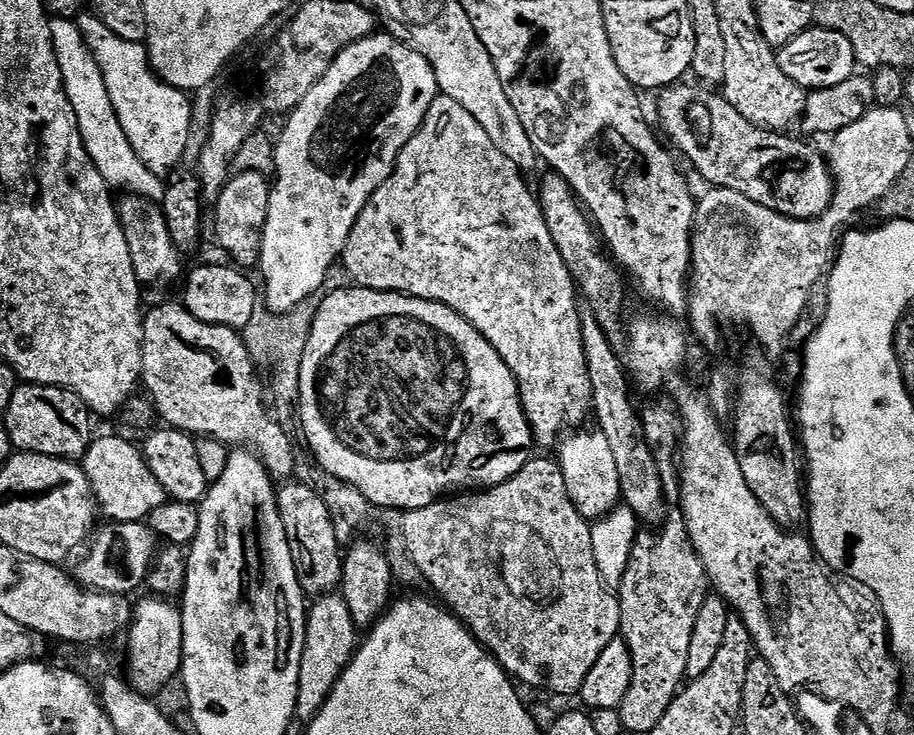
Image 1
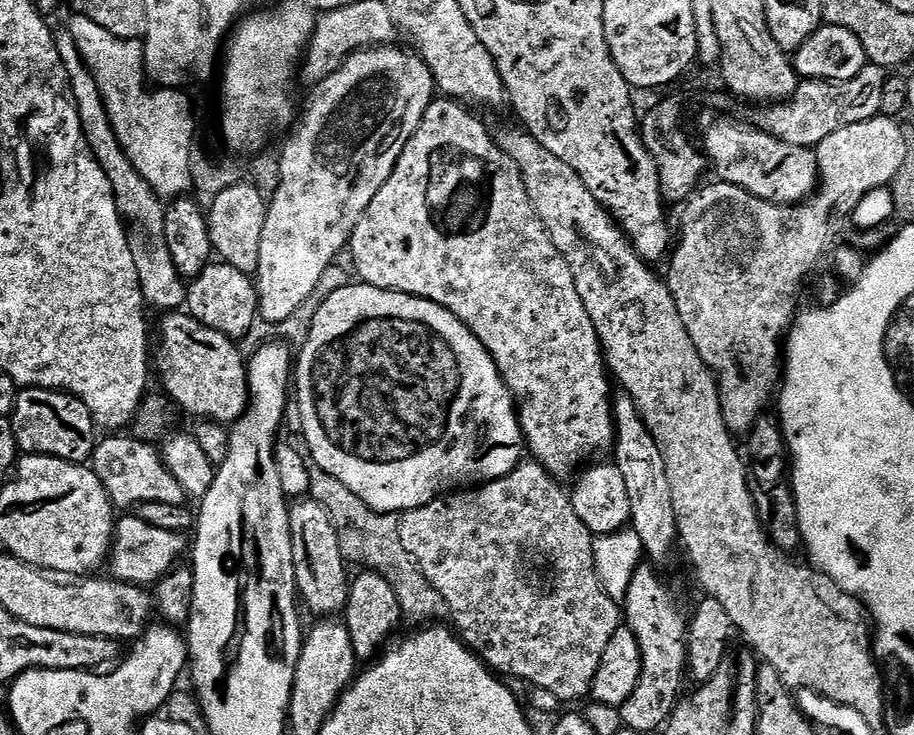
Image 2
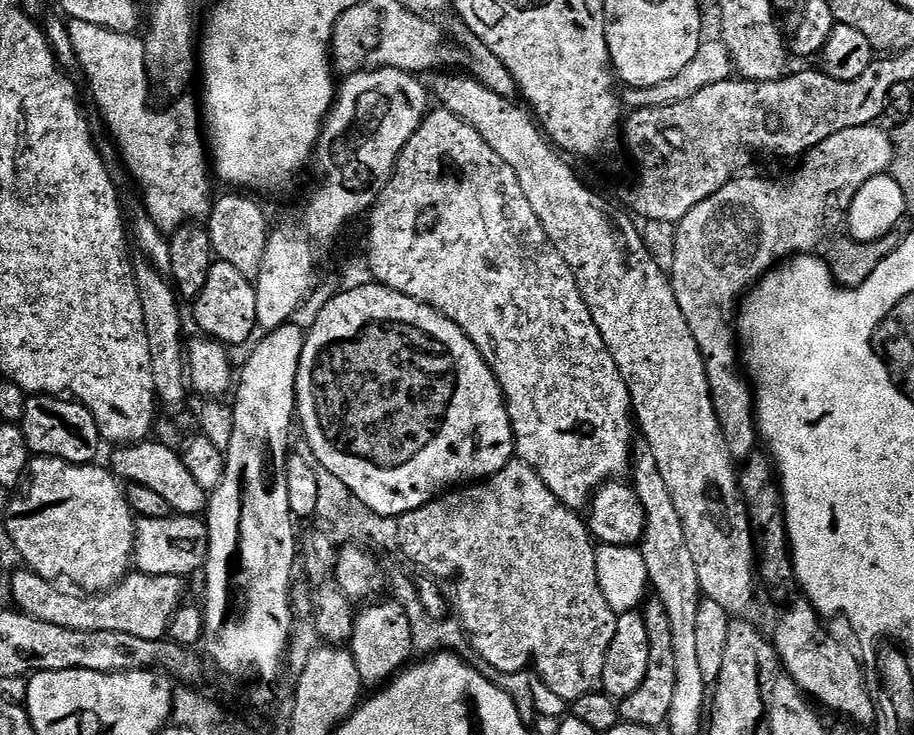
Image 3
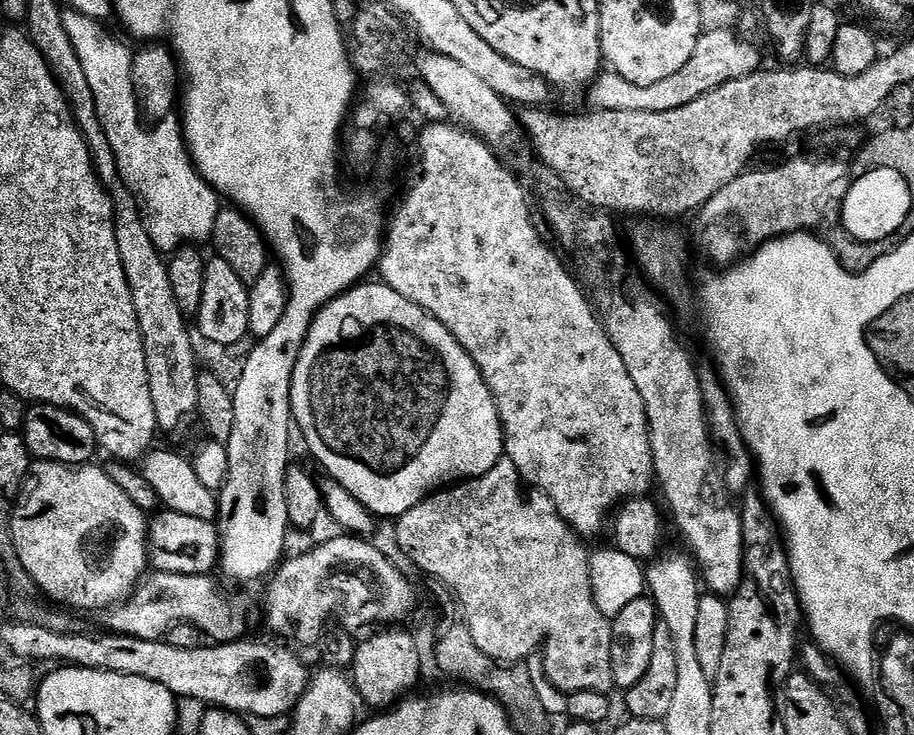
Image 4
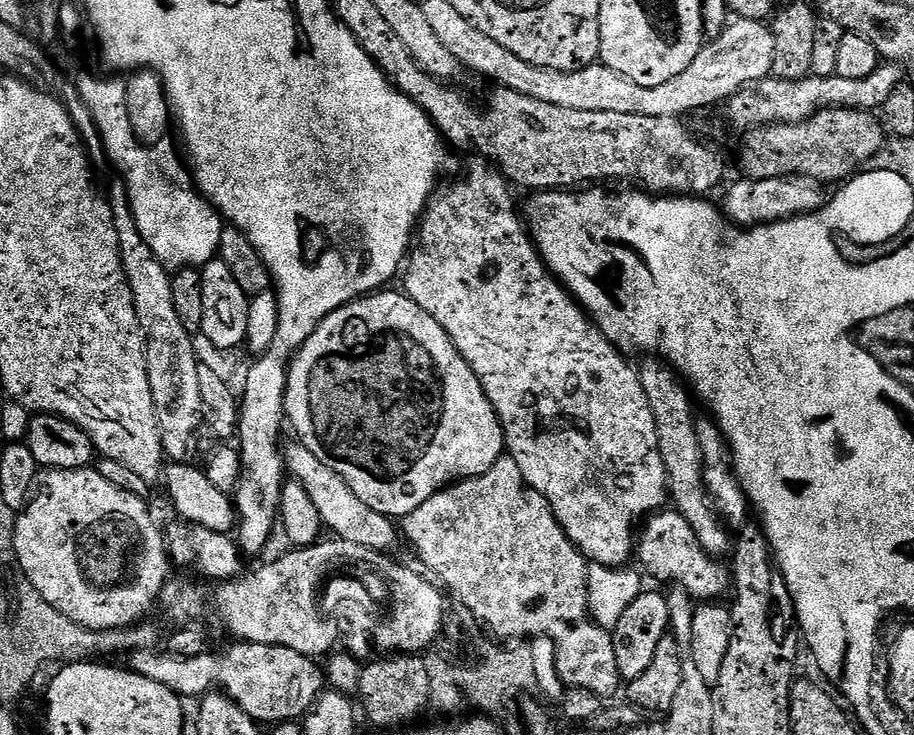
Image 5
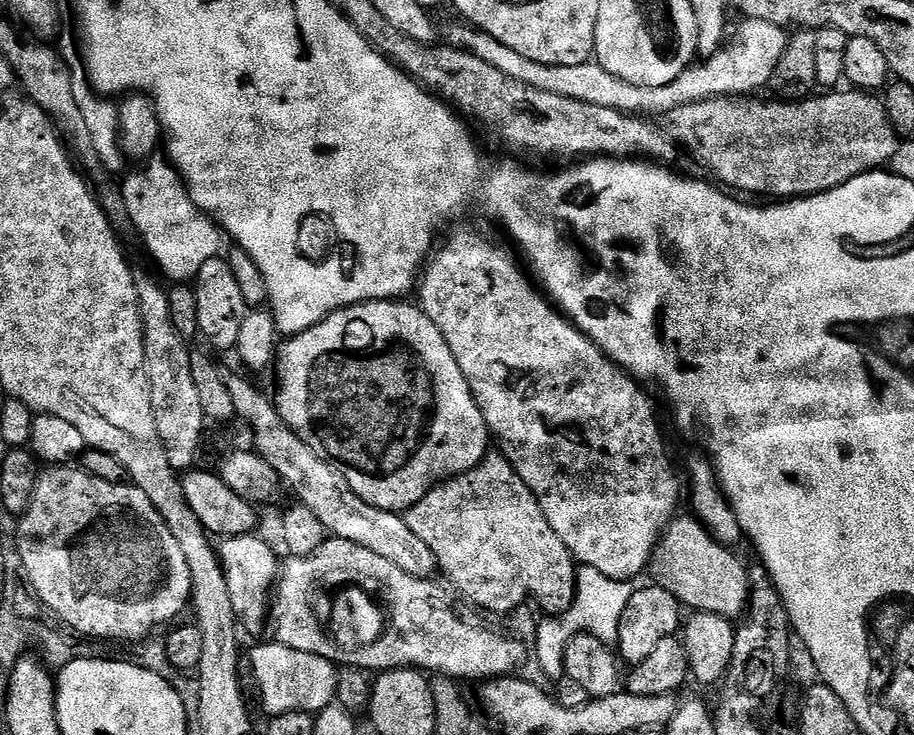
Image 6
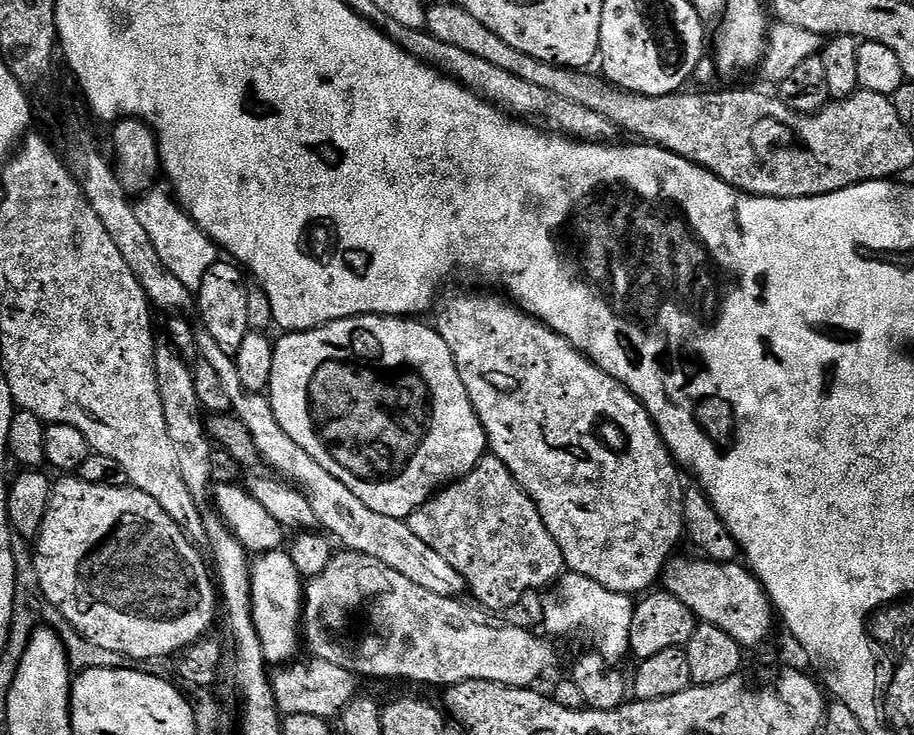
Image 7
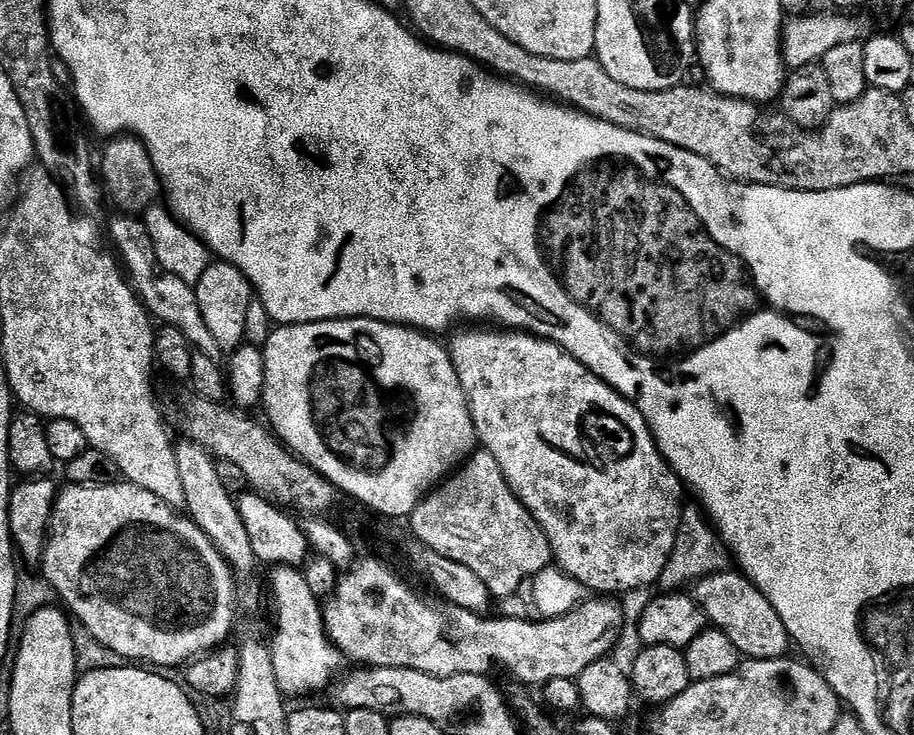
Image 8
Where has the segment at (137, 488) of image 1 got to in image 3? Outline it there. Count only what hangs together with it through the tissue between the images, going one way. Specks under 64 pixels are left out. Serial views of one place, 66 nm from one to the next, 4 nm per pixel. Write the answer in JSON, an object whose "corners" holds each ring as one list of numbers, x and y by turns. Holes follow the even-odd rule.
{"corners":[[137,442,117,447,113,452,116,453,112,456,112,464,110,463,112,475,128,484,137,484,145,487,146,490,154,490,154,494,166,498,166,502,172,507,173,513,182,516,199,517,207,509,210,499,209,493,204,492,202,486,198,486,198,482,194,482,194,478,190,478,190,474,184,465,183,457,177,449,167,448,155,442]]}

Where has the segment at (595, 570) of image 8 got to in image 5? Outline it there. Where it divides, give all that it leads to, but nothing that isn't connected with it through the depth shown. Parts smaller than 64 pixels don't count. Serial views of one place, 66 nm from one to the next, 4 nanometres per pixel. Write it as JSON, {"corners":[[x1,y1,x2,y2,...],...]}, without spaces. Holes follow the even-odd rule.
{"corners":[[476,168,469,176,462,177,457,184,452,184,449,188,440,186,433,192,424,215,420,217,418,235,414,240,415,247,409,251,402,268,402,280,404,276,402,288,415,304,422,306,422,310,426,310,426,314,434,318,434,322,438,322,438,326,442,326,442,330,446,330,458,354,462,354,462,358,470,366,486,398,491,402,501,427,504,428,507,455,512,456,514,462,518,462,518,470,522,470,524,483,546,498,566,538,584,555,585,560,604,564,607,568,619,568,627,565,628,556,630,560,633,555,634,533,638,525,652,513,661,511,670,500,668,475,658,446,654,414,650,410,646,390,642,390,639,371,635,367,632,369,624,361,627,360,625,353,597,330,596,325,588,319,564,285,545,267,531,236,528,235,521,213,517,211,516,204,512,201,513,189,509,181,499,171,488,168]]}

